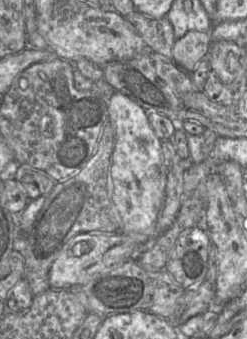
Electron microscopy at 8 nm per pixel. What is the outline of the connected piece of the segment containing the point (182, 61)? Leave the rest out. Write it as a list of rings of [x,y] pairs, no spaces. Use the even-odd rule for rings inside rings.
[[[212,28],[206,32],[188,31],[176,39],[172,48],[172,60],[187,73],[195,70],[198,63],[207,59],[212,45]]]

